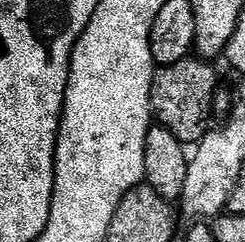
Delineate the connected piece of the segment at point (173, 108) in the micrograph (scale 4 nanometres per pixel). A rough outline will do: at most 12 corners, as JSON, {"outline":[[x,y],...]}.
{"outline":[[214,63],[162,65],[151,84],[154,119],[185,146],[212,127]]}

